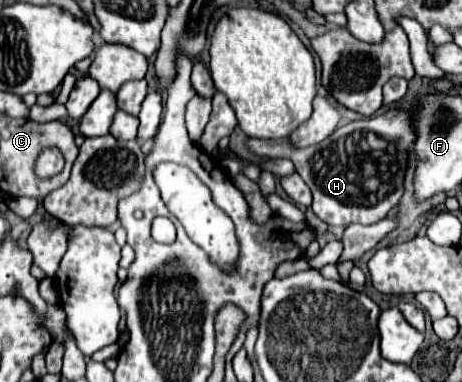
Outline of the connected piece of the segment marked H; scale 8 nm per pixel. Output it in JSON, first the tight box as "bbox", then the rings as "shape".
{"bbox":[248,109,416,227],"shape":[[[388,109],[382,115],[352,121],[326,137],[320,145],[296,149],[288,137],[280,141],[250,139],[248,149],[260,157],[288,157],[296,171],[312,189],[312,209],[328,225],[348,227],[352,223],[374,225],[384,219],[404,195],[404,175],[408,151],[416,143],[412,129],[412,109]]]}

